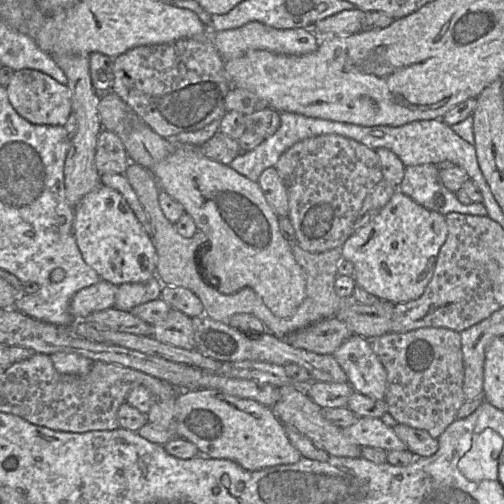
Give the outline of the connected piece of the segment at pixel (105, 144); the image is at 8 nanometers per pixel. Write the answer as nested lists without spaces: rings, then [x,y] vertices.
[[[102,129],[98,136],[95,165],[101,175],[106,173],[125,174],[131,163],[126,149],[115,133]]]

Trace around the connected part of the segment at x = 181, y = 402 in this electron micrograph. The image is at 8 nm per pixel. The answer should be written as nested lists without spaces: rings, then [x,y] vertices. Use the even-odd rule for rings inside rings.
[[[214,389],[180,391],[173,431],[158,430],[146,423],[137,432],[146,440],[162,446],[170,440],[184,438],[197,446],[200,455],[231,460],[248,471],[294,464],[302,457],[290,443],[283,423],[271,408]]]

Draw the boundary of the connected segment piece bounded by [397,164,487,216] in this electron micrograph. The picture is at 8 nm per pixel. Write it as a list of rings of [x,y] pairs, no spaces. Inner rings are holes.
[[[435,164],[409,166],[405,168],[404,177],[397,187],[402,193],[430,211],[437,211],[446,216],[451,212],[485,216],[483,203],[473,202],[469,205],[461,203],[454,192],[448,190],[439,177],[440,168]],[[443,196],[443,206],[436,204],[436,198]]]

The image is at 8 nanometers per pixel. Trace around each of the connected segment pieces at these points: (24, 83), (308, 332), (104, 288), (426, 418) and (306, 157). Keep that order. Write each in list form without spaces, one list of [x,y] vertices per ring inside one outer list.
[[[34,69],[15,71],[6,90],[15,111],[32,124],[64,126],[72,113],[72,96],[69,87],[41,71]]]
[[[330,317],[295,331],[283,340],[295,348],[326,355],[333,354],[352,335],[343,321]]]
[[[104,280],[79,290],[72,298],[70,313],[75,319],[114,307],[118,286]]]
[[[423,327],[405,333],[389,332],[370,340],[387,372],[387,419],[426,430],[437,439],[464,403],[464,365],[461,335],[448,328]]]
[[[321,135],[302,140],[279,158],[275,168],[288,194],[289,214],[297,244],[311,253],[341,248],[354,233],[353,224],[367,194],[383,180],[381,164],[375,150],[355,140],[336,135]]]

